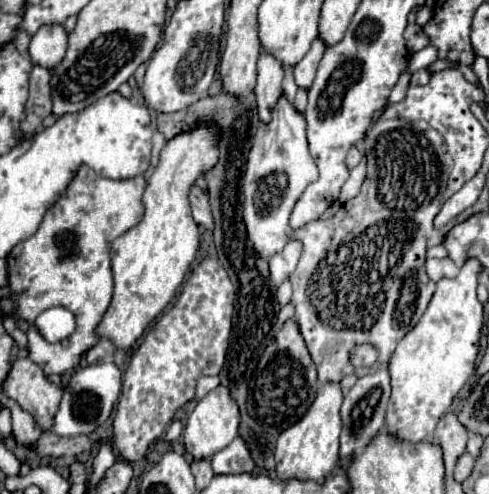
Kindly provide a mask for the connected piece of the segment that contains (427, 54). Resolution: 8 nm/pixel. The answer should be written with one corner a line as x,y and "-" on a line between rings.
429,45
429,47
423,47
421,51
411,53
407,73
411,75
411,73
415,73
415,71
419,71
419,69
427,67
427,65
431,65
435,59
437,59
437,49
435,49
435,47
431,47
431,45

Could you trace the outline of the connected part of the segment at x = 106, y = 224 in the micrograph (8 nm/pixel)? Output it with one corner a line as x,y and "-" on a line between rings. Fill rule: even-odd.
81,165
77,169
75,177
71,179
71,183
67,185
65,193
47,209
39,229
29,239
25,239
25,243
21,241
19,245
15,245
11,249
11,253
7,255
9,291
11,291
11,301
15,303
15,317
25,319
29,323
29,329
27,329
29,359
35,361
37,365
41,365
47,375
57,373
63,379
67,379
81,365
83,353
99,341
99,337
95,335
95,329
97,329
103,313
107,311
107,307
111,303
111,295
113,295
109,249
111,249
111,243
115,237
123,235
127,229
137,225
137,221
141,219
143,191
145,191
145,177
143,175
133,177
133,179
125,179
125,181
113,181
113,179
99,177
93,169
89,169
87,165
-
55,305
67,307
75,315
77,329
75,329
75,333
71,333
63,341
47,343
41,337
41,333
37,331
35,319
39,313
43,313
45,309
55,307

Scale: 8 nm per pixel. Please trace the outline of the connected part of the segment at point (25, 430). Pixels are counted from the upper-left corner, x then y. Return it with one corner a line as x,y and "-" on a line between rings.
7,401
7,407
11,409
11,417
13,417
13,433
15,437
19,437
19,441
31,441
31,445
39,439
41,435
41,427
37,425
37,421
33,419
31,413
23,411
15,401

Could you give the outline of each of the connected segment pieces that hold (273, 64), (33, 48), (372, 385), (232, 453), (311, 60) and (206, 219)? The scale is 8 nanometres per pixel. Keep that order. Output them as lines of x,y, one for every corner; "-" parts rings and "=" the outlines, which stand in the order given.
261,53
257,61
255,95
257,95
257,105
259,105
259,119
263,123
271,121
271,111
277,105
277,99
283,95
281,81
283,81
283,69
279,61
275,61
267,53
=
43,25
29,45
29,57
43,69
55,69
67,51
67,33
61,25
=
383,365
375,373
369,373
365,377
361,377
351,387
351,391
345,395
343,405
341,405
341,421
343,421
341,447
339,447
339,457
341,459
365,451
365,447
373,441
373,437
383,429
383,423
385,423
385,407
387,407
389,395
391,395
391,387
389,387
387,365
=
237,437
231,445
213,455
211,467
215,475
239,475
239,473
251,473
255,463
251,461
247,445
243,445
243,439
=
315,39
309,53
295,65
293,69
293,75
295,75
295,83
297,87
303,87
303,89
311,89
311,83
313,83
313,77
315,77
315,71
319,67
319,61
325,53
325,45
=
193,185
189,189
189,202
192,217
194,221
197,221
197,225
201,225
203,229
212,230
213,221
211,221
211,211
209,211
209,197
199,187

